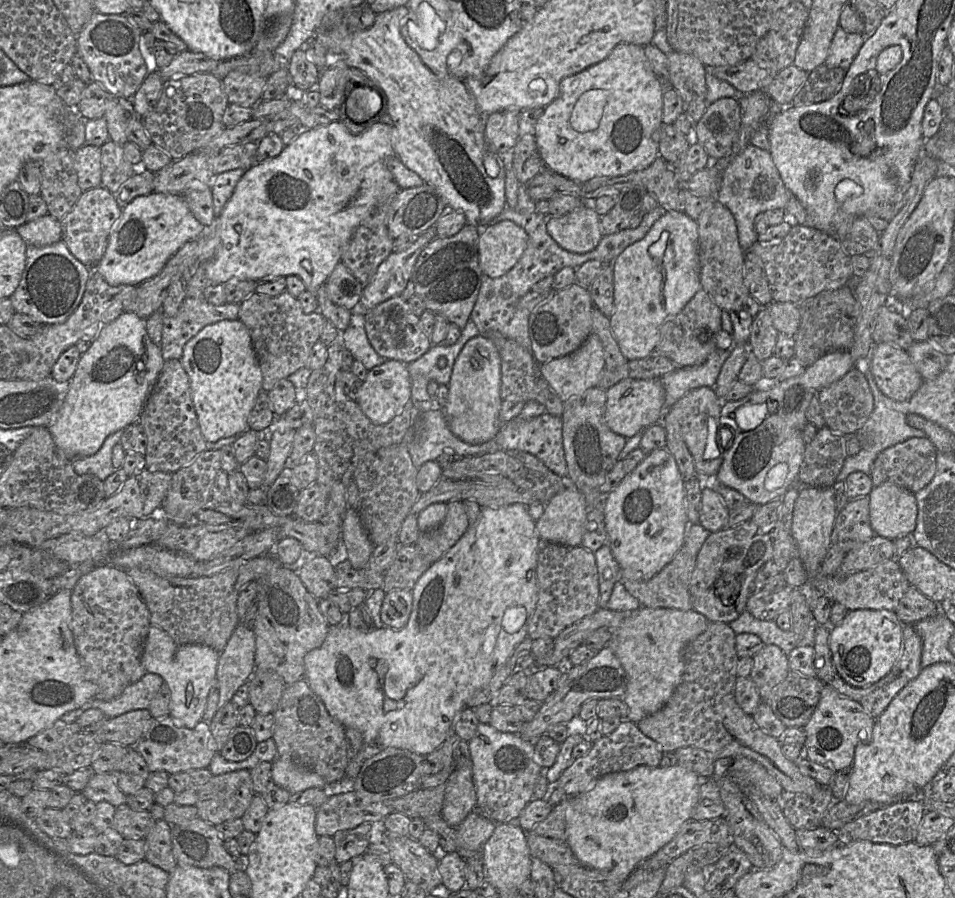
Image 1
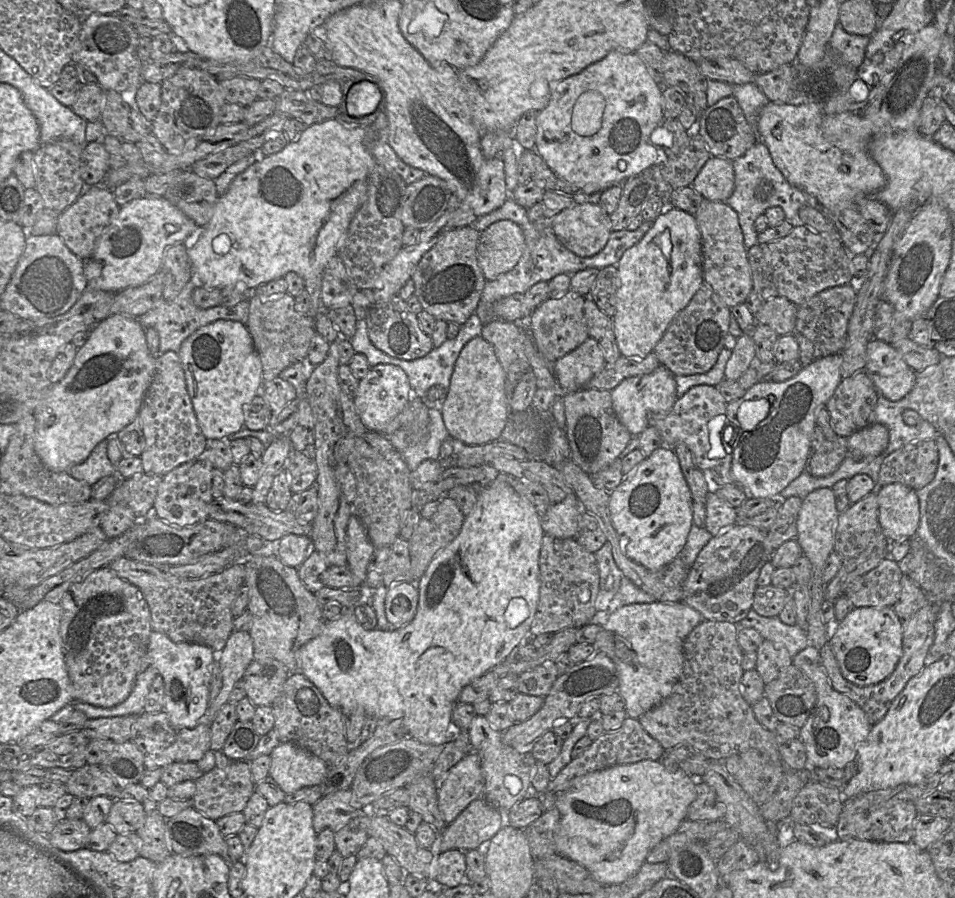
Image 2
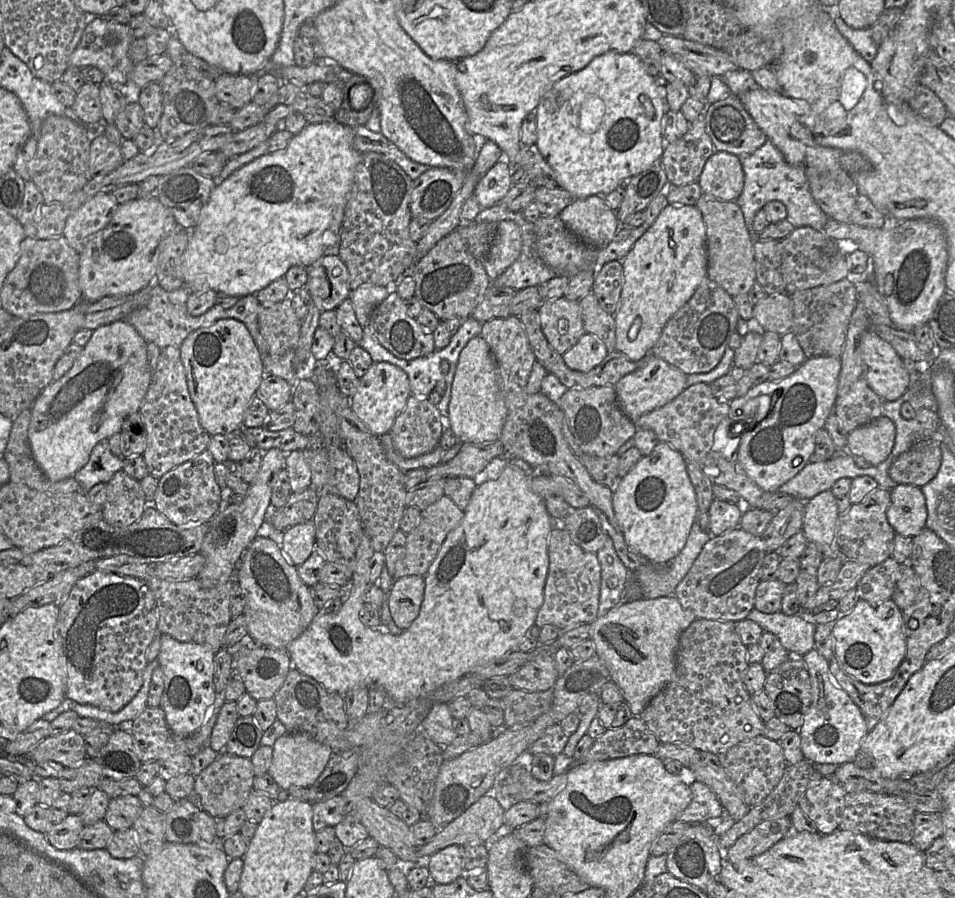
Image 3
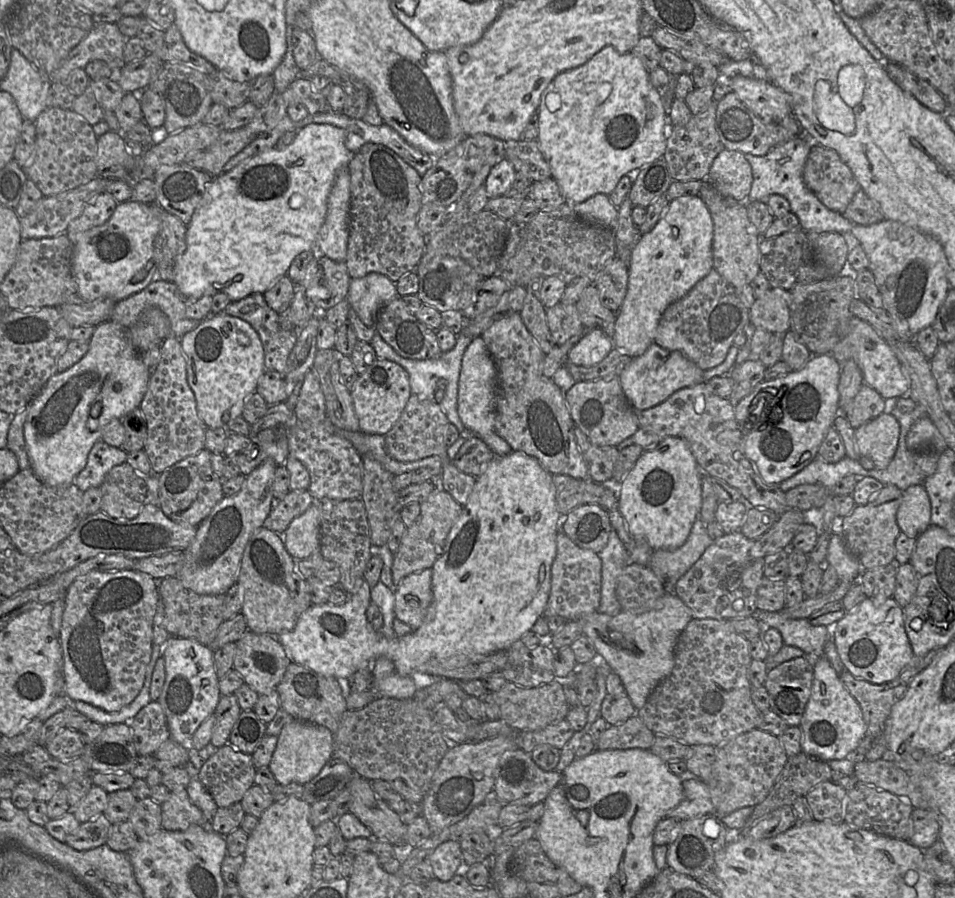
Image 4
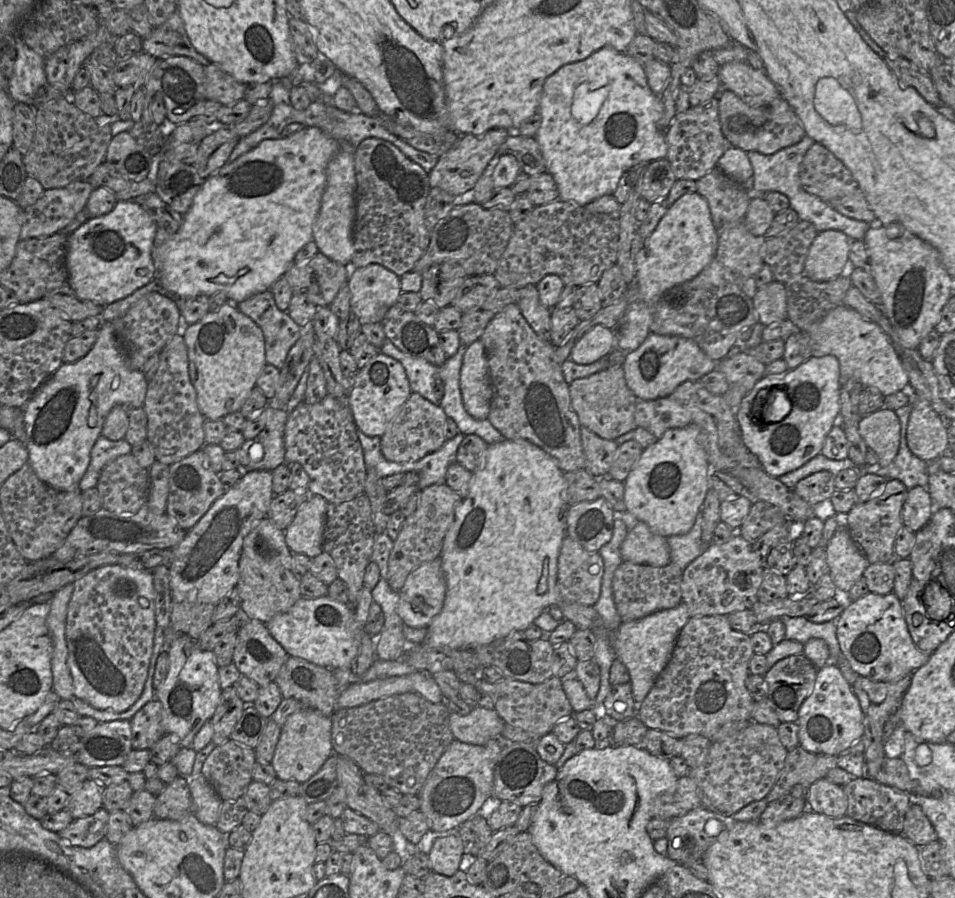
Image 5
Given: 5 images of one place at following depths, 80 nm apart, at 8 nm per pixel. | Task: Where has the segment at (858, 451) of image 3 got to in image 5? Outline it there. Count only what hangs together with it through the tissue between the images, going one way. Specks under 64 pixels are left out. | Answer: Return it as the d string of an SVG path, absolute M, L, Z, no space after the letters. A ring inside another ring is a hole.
M883 407L861 418L857 427L867 447L877 454L879 466L889 465L900 446L901 425L896 413Z

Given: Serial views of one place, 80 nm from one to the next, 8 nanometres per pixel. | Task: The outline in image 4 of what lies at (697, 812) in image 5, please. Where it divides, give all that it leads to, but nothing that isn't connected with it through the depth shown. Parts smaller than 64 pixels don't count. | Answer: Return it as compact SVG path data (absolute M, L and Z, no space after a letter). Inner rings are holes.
M704 814L679 820L677 836L668 845L668 867L695 879L713 870L716 853L730 841L732 833L739 833L739 830L731 830L722 822L719 836L709 838L703 834L703 823L710 816Z

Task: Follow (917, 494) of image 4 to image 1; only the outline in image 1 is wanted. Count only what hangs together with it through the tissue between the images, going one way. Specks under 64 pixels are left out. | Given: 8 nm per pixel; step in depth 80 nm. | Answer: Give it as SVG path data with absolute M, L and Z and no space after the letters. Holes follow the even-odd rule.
M894 483L872 488L868 495L869 515L876 535L895 540L912 534L918 514L914 494Z

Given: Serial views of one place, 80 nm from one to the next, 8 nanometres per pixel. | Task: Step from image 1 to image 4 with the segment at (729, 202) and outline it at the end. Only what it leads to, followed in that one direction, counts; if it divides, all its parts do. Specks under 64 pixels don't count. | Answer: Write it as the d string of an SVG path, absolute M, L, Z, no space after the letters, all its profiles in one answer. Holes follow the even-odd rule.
M804 134L774 146L764 156L744 154L753 176L746 204L752 201L766 202L770 195L779 194L788 200L789 212L797 216L800 227L808 236L817 236L822 232L850 233L854 223L841 213L828 209L804 183L803 170L812 145L811 139Z

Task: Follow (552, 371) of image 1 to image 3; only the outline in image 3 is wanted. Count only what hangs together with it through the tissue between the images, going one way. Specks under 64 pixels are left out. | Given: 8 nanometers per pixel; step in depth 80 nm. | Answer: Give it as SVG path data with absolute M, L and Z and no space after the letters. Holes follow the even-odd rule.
M586 332L563 354L563 360L571 370L588 372L597 367L607 355L605 344L596 336Z

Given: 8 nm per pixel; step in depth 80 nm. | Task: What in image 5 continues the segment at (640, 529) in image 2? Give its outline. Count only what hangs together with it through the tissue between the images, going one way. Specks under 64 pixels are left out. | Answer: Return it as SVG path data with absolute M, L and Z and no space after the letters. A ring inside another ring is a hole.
M696 424L667 430L653 445L644 449L624 481L627 512L666 538L684 535L693 527L711 488L712 469L703 447L703 432Z

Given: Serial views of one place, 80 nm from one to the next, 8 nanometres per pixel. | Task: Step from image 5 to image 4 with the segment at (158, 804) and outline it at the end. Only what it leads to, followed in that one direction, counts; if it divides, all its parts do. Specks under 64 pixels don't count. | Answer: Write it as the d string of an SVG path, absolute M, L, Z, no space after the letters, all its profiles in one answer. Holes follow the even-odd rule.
M186 788L170 792L161 810L162 829L165 831L185 831L194 825L209 826L202 811L190 800Z

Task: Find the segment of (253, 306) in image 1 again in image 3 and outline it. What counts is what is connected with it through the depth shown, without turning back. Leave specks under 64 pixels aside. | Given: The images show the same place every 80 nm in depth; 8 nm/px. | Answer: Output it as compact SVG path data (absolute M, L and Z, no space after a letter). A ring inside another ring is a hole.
M291 296L286 297L281 302L275 303L272 306L263 306L260 304L258 324L260 334L268 345L269 356L281 357L287 351L297 348L302 321L294 311Z

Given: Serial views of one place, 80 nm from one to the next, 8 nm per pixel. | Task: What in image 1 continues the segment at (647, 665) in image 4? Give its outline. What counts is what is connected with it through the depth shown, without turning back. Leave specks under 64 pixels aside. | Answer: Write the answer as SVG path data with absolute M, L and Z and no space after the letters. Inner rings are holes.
M640 607L617 628L609 629L609 647L614 651L627 676L622 700L628 707L628 719L638 723L660 711L680 684L684 670L686 646L702 634L710 621L694 609Z

